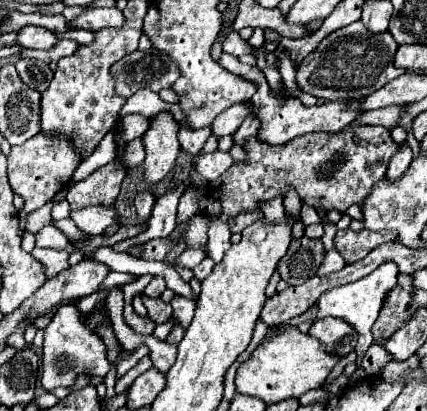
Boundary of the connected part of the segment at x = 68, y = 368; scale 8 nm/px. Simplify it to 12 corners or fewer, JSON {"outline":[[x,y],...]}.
{"outline":[[75,305],[59,307],[45,327],[41,385],[71,387],[79,375],[105,377],[126,359],[105,345]]}

